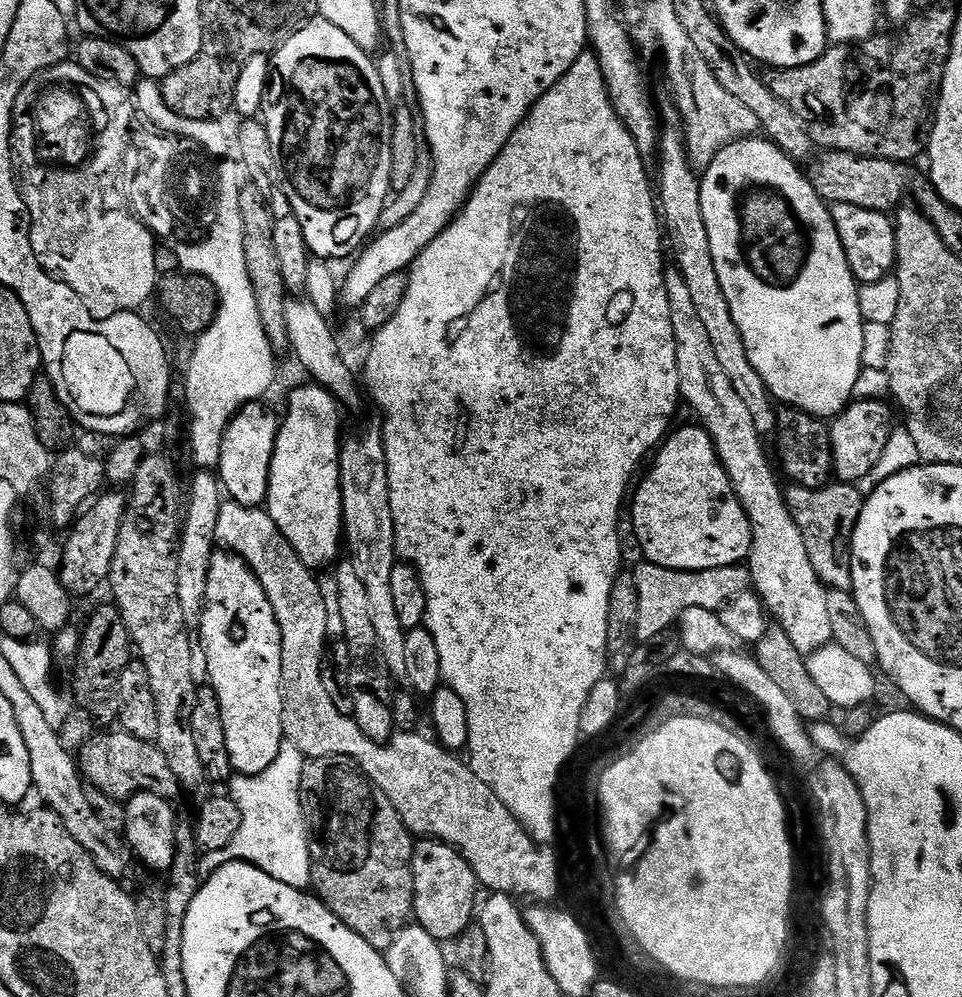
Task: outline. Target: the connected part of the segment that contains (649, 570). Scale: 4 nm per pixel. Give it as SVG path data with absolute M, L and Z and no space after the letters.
M640 562L640 565L634 568L634 575L638 586L636 640L640 642L665 635L671 629L668 627L671 624L673 627L679 621L681 614L691 608L719 613L720 609L726 606L726 602L730 602L730 598L738 598L738 594L749 591L750 588L750 573L744 566L683 572Z

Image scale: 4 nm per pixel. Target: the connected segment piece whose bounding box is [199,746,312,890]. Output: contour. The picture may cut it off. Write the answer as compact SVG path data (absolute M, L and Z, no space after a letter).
M281 748L278 758L257 776L233 775L230 799L240 811L238 834L234 842L217 852L205 852L199 857L199 875L213 876L223 864L243 861L270 874L291 888L307 889L312 883L312 859L308 849L308 827L304 824L304 805L300 798L300 783L306 757L296 748Z

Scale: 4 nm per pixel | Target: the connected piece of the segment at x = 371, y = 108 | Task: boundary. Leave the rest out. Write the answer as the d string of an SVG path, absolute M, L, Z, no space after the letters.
M313 18L305 28L299 28L289 40L285 40L270 56L270 83L264 94L262 123L270 134L270 146L274 146L274 158L280 164L280 175L284 177L284 189L302 222L302 234L306 234L306 246L315 259L337 262L355 257L365 247L366 241L377 231L384 205L390 199L390 154L392 153L392 106L386 100L385 87L379 78L377 61L369 53L349 38L343 30L338 30L323 18Z

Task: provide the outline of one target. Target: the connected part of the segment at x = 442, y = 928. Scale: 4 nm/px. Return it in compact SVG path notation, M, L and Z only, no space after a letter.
M421 839L412 849L412 877L415 923L422 925L434 939L455 942L473 927L478 912L478 885L474 870L460 852L455 852L449 844L443 844L440 840Z

